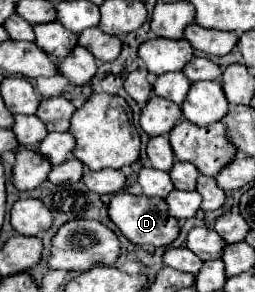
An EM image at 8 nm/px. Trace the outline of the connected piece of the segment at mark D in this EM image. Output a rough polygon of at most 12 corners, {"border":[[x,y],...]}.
{"border":[[116,193],[108,217],[136,245],[166,247],[178,219],[164,199]]}

